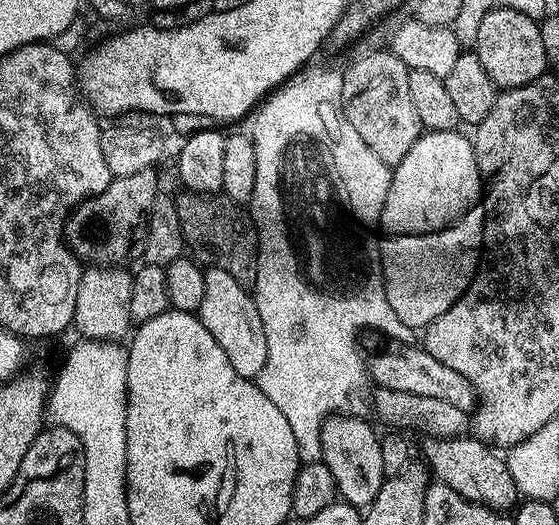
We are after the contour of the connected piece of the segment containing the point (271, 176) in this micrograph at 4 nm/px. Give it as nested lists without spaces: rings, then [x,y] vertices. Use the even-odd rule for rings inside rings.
[[[307,65],[295,75],[290,76],[281,87],[277,88],[253,112],[254,131],[252,138],[256,149],[256,189],[252,189],[252,197],[248,204],[249,214],[258,232],[258,272],[256,281],[252,288],[254,304],[260,313],[260,325],[264,325],[264,341],[267,342],[268,355],[264,361],[262,372],[258,374],[258,388],[284,413],[284,418],[288,425],[292,425],[292,434],[296,436],[296,449],[298,458],[302,463],[317,463],[322,458],[322,446],[320,445],[320,427],[323,419],[335,410],[338,403],[338,394],[346,391],[350,387],[350,382],[360,375],[360,355],[354,348],[354,334],[361,327],[379,327],[386,333],[398,333],[403,330],[400,317],[392,310],[392,305],[388,305],[388,297],[384,289],[382,279],[382,253],[380,250],[380,239],[376,234],[384,209],[384,201],[388,197],[392,169],[368,145],[364,145],[360,133],[348,125],[348,117],[342,112],[342,71],[334,67],[314,67]]]

